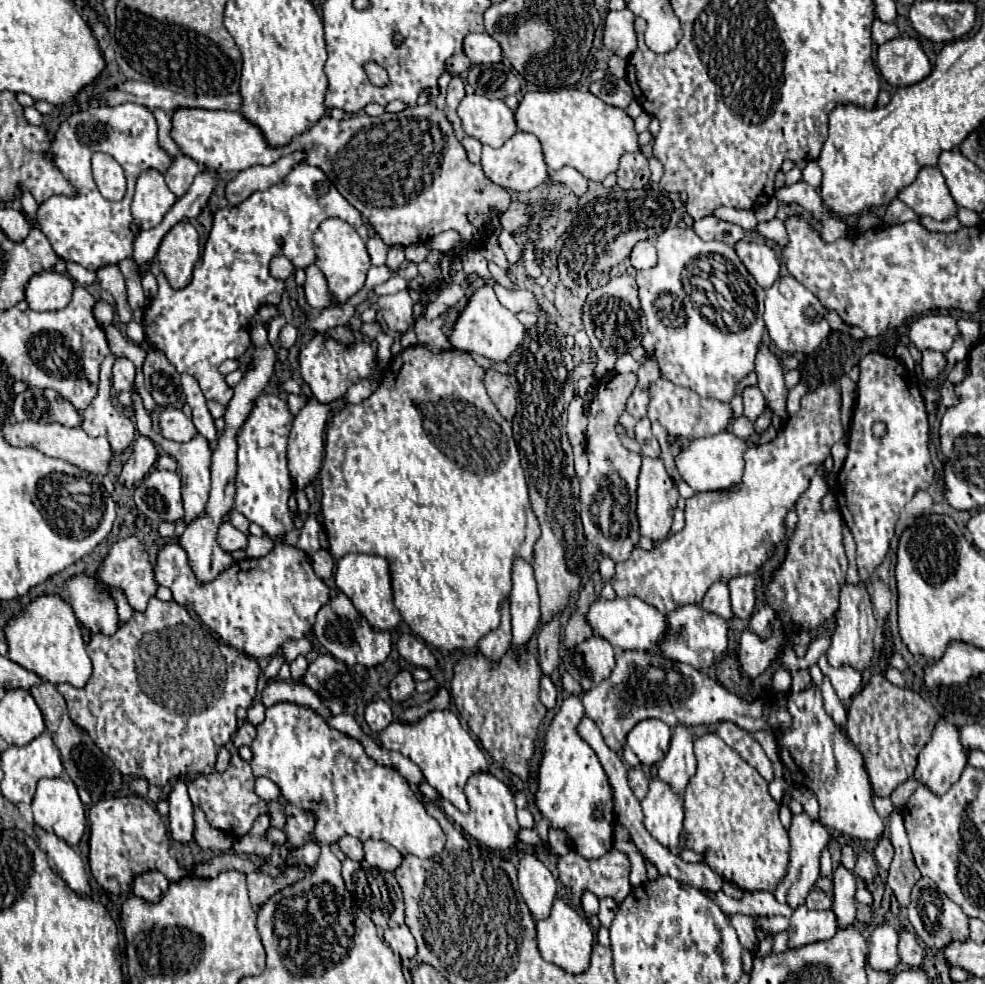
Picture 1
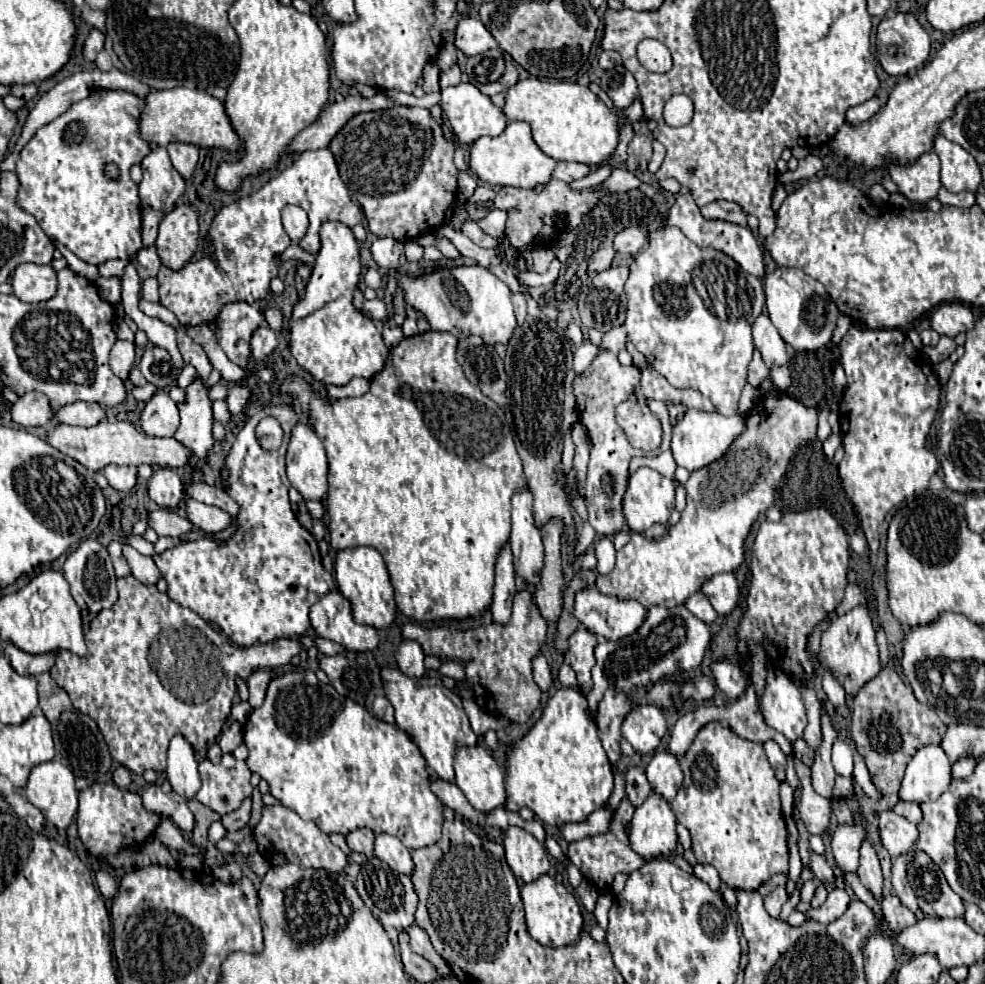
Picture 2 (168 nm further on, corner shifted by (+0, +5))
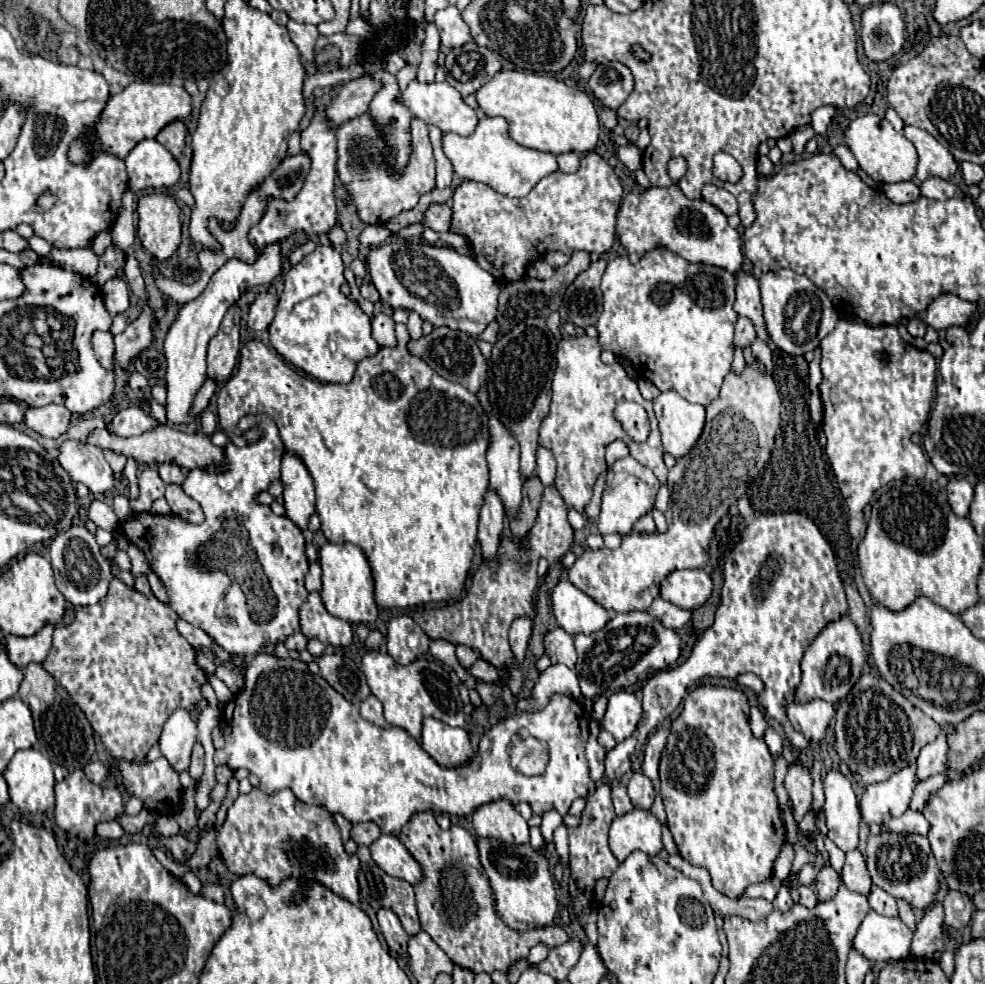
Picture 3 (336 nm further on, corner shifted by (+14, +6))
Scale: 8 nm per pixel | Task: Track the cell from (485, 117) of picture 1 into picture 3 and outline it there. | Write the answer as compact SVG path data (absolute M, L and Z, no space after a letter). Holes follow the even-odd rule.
M412 80L408 84L406 90L402 90L402 102L410 108L410 112L428 122L428 124L434 124L438 126L444 134L448 132L454 132L454 134L460 134L460 136L468 136L472 134L472 130L476 130L476 122L480 120L476 110L470 108L464 98L460 96L460 92L454 88L454 86L448 86L448 82L434 82L434 84L420 84L418 80Z

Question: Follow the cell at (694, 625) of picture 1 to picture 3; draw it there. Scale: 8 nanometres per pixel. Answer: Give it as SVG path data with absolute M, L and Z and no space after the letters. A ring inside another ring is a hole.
M632 610L628 614L616 614L602 630L590 636L574 636L574 646L578 650L576 674L580 678L580 688L584 698L610 696L616 690L634 686L642 682L652 672L674 666L680 656L680 636L674 630L668 630L662 622L656 622L646 610ZM610 638L616 638L616 644L610 646Z

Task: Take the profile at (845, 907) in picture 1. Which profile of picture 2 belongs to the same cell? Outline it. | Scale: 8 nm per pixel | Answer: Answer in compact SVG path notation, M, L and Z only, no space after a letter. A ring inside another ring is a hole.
M860 821L852 823L840 823L838 829L832 835L832 853L836 859L836 865L842 871L856 871L858 869L858 857L860 847L866 841L866 829Z

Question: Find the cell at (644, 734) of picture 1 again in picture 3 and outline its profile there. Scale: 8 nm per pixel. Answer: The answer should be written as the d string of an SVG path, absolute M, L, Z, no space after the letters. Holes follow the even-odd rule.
M616 692L608 698L608 708L602 718L602 728L608 730L616 742L632 736L642 718L642 706L632 692Z

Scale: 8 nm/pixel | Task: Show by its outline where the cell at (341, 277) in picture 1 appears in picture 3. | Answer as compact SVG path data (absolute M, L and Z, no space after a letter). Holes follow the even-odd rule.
M318 246L312 254L308 254L298 266L292 266L290 268L290 272L286 274L286 278L284 278L284 290L282 290L282 294L280 294L280 302L278 302L278 306L276 306L276 316L274 316L274 322L270 324L270 344L272 344L272 348L288 362L288 364L292 364L294 368L298 368L298 370L304 370L308 376L312 376L312 378L316 378L316 380L320 380L320 382L350 382L352 378L354 378L354 372L356 372L356 366L358 366L358 362L362 360L362 358L368 358L368 356L372 356L372 354L376 354L376 350L378 350L378 344L372 340L372 334L370 334L370 318L358 308L358 304L354 304L352 300L348 300L342 292L340 292L340 284L344 282L344 266L342 266L342 258L340 258L340 254L332 248L332 246Z

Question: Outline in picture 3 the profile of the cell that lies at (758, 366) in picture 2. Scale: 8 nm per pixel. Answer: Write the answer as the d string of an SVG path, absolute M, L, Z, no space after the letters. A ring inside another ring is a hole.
M738 318L736 322L736 336L734 336L734 346L736 348L746 348L756 340L754 326L748 318Z

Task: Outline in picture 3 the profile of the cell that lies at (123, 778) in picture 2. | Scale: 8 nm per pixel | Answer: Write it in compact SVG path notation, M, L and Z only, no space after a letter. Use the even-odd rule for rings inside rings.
M90 762L86 768L84 768L84 772L86 772L86 776L94 782L94 784L102 784L104 780L106 780L106 776L108 776L108 768L102 764L102 762Z

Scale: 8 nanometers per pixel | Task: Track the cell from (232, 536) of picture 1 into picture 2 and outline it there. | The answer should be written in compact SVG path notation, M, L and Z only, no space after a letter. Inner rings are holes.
M192 497L186 499L186 519L206 533L216 533L232 525L232 517L226 511L210 507L206 503L198 503Z

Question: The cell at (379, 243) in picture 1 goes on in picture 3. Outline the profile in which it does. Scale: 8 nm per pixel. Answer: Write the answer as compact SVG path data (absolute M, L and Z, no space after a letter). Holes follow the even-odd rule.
M394 240L372 248L366 256L366 264L382 304L416 312L436 328L448 326L470 336L480 336L496 318L500 296L498 282L480 268L472 256L462 256L454 248Z

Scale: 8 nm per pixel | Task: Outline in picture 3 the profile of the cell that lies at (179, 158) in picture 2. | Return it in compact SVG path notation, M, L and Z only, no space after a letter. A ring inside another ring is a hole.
M172 122L168 124L158 136L156 140L174 156L180 158L182 150L184 150L184 138L186 138L186 126L182 122Z

